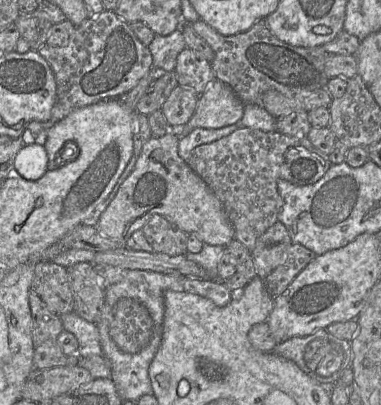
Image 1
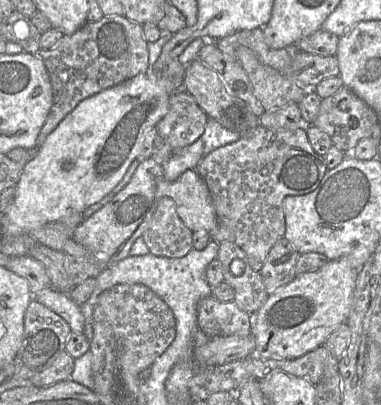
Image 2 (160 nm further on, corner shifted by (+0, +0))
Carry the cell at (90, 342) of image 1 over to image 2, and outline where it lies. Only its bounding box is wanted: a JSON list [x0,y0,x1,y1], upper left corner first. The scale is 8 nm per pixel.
[32,288,84,334]

